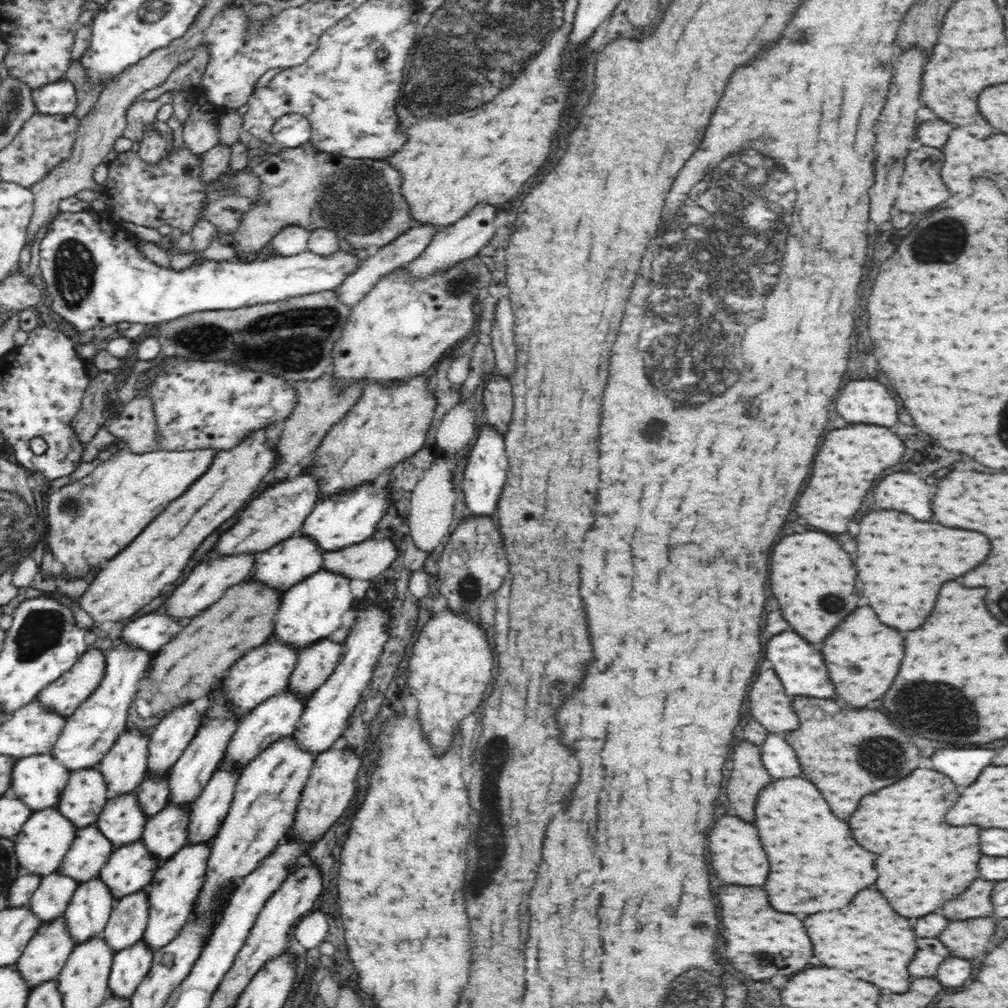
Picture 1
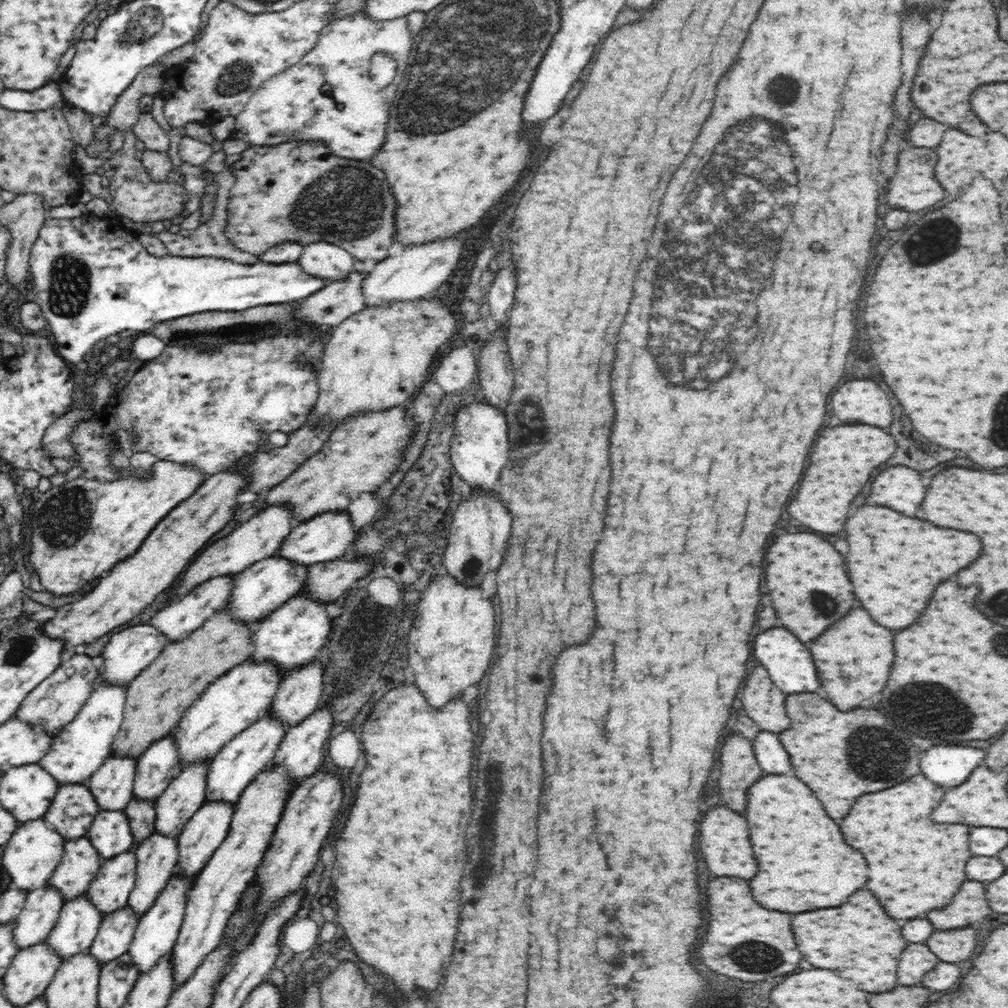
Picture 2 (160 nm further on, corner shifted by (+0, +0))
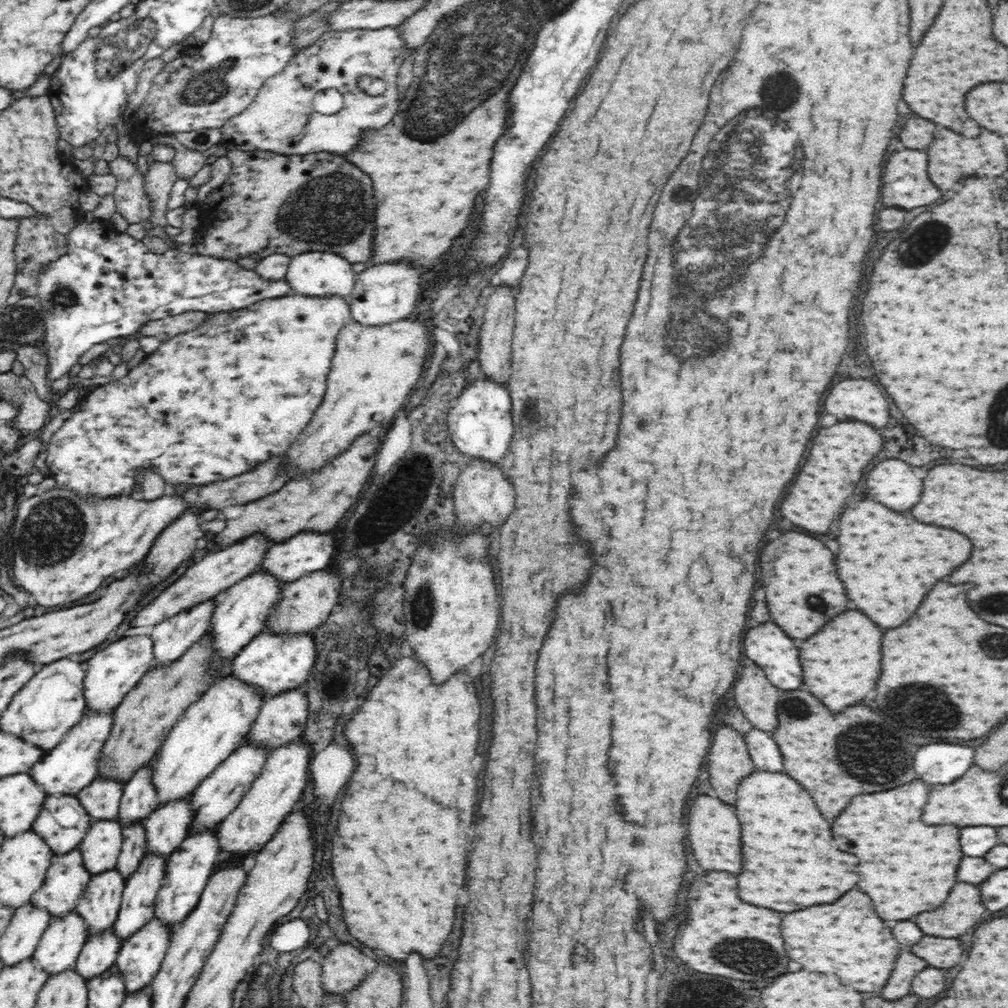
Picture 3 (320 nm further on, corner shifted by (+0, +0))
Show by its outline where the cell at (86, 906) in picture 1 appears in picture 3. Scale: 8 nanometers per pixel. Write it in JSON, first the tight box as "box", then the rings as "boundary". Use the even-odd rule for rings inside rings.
{"box":[31,910,89,975],"boundary":[[[72,910],[64,916],[52,918],[31,958],[38,968],[50,975],[64,972],[74,968],[89,936],[85,922]]]}

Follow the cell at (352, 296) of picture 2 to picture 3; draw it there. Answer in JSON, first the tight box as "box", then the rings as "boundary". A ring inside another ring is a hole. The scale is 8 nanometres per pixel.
{"box":[46,295,352,498],"boundary":[[[288,295],[278,298],[261,300],[246,308],[233,311],[210,313],[208,320],[198,326],[196,330],[184,332],[165,340],[155,350],[128,371],[123,378],[114,380],[102,386],[98,385],[89,391],[81,402],[79,410],[62,423],[49,441],[46,453],[46,466],[49,475],[56,480],[55,488],[65,488],[75,492],[81,498],[95,496],[95,498],[110,498],[110,496],[132,496],[132,489],[136,484],[135,474],[141,474],[144,469],[154,469],[162,475],[166,487],[191,484],[202,486],[220,480],[228,480],[250,472],[260,464],[278,459],[288,450],[288,447],[298,438],[298,435],[312,420],[315,411],[322,402],[326,392],[326,376],[330,372],[330,364],[336,340],[342,327],[352,320],[351,305],[348,298],[343,296],[302,296]]]}

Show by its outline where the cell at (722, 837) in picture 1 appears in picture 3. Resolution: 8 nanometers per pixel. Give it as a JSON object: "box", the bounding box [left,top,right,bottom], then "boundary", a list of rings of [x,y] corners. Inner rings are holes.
{"box":[688,796,742,874],"boundary":[[[698,796],[688,810],[688,840],[694,858],[704,870],[724,870],[738,874],[742,870],[740,822],[728,804],[712,796]]]}

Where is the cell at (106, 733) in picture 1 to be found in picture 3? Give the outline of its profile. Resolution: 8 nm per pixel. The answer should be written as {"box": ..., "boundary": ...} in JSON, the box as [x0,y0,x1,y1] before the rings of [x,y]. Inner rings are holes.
{"box":[27,711,114,796],"boundary":[[[86,711],[80,722],[64,736],[62,742],[47,751],[27,772],[47,795],[76,796],[97,778],[97,762],[102,754],[102,748],[110,736],[110,730],[114,724],[113,714],[114,712],[98,714]]]}

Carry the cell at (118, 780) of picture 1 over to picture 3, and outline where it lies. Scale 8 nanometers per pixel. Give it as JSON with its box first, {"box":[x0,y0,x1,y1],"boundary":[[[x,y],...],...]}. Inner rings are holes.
{"box":[76,776,124,820],"boundary":[[[97,776],[76,795],[80,805],[96,820],[114,820],[120,812],[124,782]]]}

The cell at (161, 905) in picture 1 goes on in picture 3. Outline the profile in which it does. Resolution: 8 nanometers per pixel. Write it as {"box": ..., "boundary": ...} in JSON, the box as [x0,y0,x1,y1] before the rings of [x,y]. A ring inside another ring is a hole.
{"box":[115,918,172,994],"boundary":[[[152,918],[125,941],[115,966],[120,971],[127,994],[146,988],[158,974],[169,948],[171,934],[172,927]]]}

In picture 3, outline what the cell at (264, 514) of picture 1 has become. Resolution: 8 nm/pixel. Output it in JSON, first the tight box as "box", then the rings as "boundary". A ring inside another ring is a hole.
{"box":[131,532,276,627],"boundary":[[[258,532],[258,534],[252,534],[252,536],[236,542],[236,544],[209,551],[200,562],[190,565],[188,570],[176,581],[137,612],[135,618],[131,621],[131,627],[156,626],[156,624],[160,624],[171,616],[176,616],[182,610],[188,610],[192,606],[196,606],[200,602],[206,602],[206,600],[212,600],[212,598],[216,599],[218,595],[222,595],[224,590],[234,586],[236,582],[240,582],[246,576],[260,571],[264,555],[274,544],[276,542],[271,542]]]}

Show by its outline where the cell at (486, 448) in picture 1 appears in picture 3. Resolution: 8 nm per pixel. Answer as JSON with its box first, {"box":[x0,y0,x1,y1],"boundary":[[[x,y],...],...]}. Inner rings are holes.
{"box":[448,379,512,464],"boundary":[[[492,379],[468,382],[459,392],[448,412],[448,431],[456,449],[469,460],[478,457],[498,464],[508,450],[512,438],[512,400],[508,388]]]}

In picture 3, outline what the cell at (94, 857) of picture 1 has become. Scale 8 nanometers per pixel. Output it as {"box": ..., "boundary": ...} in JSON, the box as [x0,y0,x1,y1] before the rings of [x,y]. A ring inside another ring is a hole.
{"box":[31,847,91,918],"boundary":[[[78,847],[68,854],[56,855],[46,871],[44,884],[31,896],[31,904],[45,908],[52,918],[64,916],[75,910],[91,876],[82,864]]]}

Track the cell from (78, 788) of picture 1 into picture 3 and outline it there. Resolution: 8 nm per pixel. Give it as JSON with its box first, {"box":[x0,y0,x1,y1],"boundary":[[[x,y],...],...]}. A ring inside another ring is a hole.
{"box":[31,795,91,856],"boundary":[[[48,795],[31,830],[60,856],[79,846],[91,824],[91,816],[76,796]]]}

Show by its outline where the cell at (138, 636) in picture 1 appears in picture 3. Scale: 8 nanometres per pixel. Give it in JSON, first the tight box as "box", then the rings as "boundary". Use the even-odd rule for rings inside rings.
{"box":[84,635,154,713],"boundary":[[[135,635],[121,637],[105,649],[85,661],[84,699],[90,713],[112,713],[132,691],[132,687],[154,668],[153,642],[151,637]]]}

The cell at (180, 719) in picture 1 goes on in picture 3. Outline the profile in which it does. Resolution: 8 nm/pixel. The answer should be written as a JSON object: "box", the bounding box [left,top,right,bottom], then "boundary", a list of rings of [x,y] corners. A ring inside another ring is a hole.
{"box":[117,762,160,828],"boundary":[[[153,762],[144,764],[132,774],[132,778],[123,786],[120,812],[117,821],[123,828],[134,824],[136,820],[145,820],[160,807],[155,786],[152,784],[151,772]]]}

